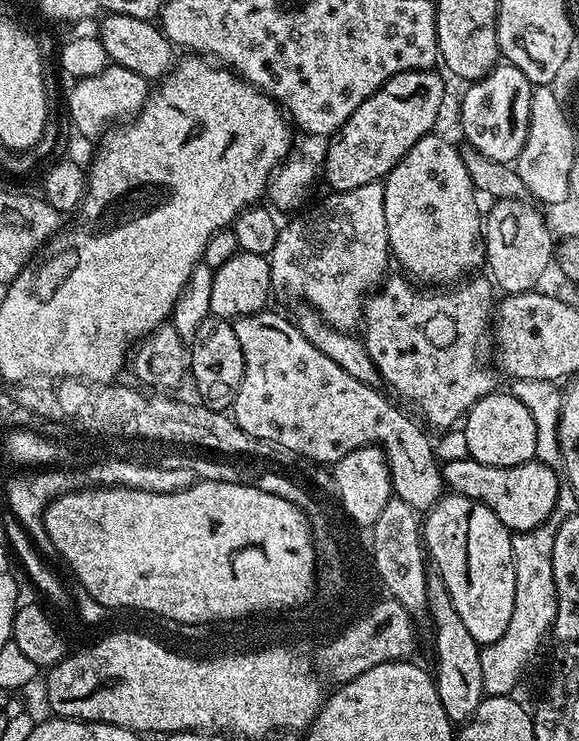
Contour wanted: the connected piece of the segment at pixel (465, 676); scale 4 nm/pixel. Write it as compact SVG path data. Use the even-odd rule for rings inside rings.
M437 574L428 578L428 607L432 612L432 620L436 623L436 668L434 679L438 698L442 698L442 706L446 710L449 720L453 725L465 724L478 710L480 703L486 695L482 686L482 658L480 649L482 645L466 630L462 618L458 618L458 610L454 610L454 602L448 593L448 587Z

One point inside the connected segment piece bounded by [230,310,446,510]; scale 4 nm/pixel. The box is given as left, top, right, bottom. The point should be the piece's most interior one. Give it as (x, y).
(292, 393)

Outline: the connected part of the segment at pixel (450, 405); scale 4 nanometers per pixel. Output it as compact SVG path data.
M476 274L452 287L417 286L407 275L399 275L389 275L382 287L363 301L364 346L383 383L389 384L402 399L409 400L434 427L459 425L482 397L498 388L498 372L490 363L494 356L494 340L490 335L490 325L494 320L493 281L487 275Z

